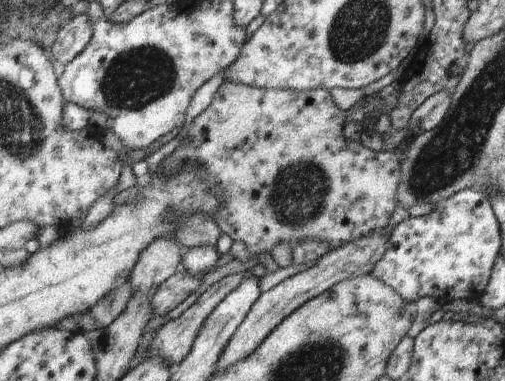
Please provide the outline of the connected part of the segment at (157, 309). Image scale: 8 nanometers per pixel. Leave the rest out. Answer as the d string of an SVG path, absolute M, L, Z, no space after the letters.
M185 271L164 281L152 299L153 315L164 318L166 313L170 313L180 303L184 303L194 291L200 289L202 278L202 275L194 276Z

